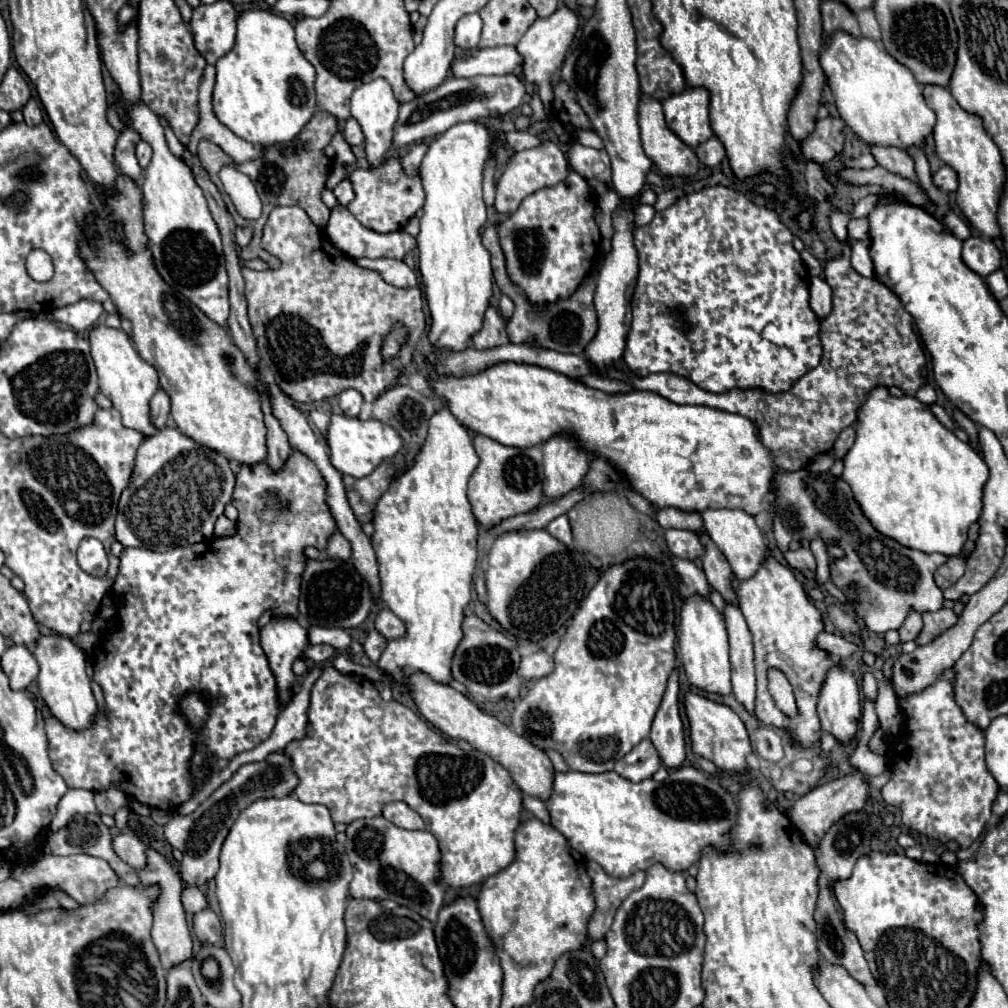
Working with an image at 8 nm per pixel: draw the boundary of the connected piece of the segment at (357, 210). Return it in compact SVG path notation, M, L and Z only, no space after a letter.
M391 158L385 160L379 168L367 168L367 170L353 170L349 174L349 182L353 186L355 198L349 202L347 210L369 230L375 232L395 232L397 228L403 228L411 216L423 206L425 194L421 188L421 178L409 178L399 160Z

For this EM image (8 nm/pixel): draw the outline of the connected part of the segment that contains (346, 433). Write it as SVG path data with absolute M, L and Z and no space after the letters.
M345 414L331 416L329 428L327 428L327 444L331 450L331 464L339 472L355 478L363 478L371 474L377 464L393 458L403 448L401 436L397 436L397 432L389 424L383 424L379 420L349 418Z

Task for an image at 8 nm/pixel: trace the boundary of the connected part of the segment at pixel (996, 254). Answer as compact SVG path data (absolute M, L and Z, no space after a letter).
M971 236L963 242L963 260L973 272L985 278L1001 266L1001 252L991 240Z

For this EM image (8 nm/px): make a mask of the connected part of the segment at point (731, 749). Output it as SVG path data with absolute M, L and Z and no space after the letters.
M687 692L685 694L685 714L689 718L691 750L697 756L703 756L703 758L711 760L717 768L721 768L725 772L735 770L735 772L743 774L743 770L747 770L745 756L747 756L747 752L751 752L749 736L747 736L745 724L741 722L741 718L729 706L719 704L715 700L709 700L701 694Z

